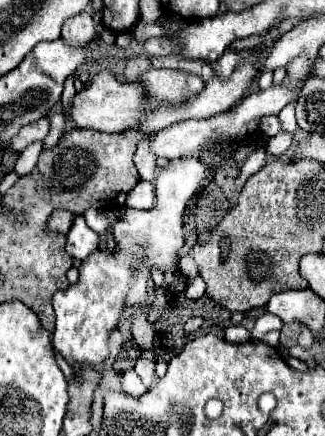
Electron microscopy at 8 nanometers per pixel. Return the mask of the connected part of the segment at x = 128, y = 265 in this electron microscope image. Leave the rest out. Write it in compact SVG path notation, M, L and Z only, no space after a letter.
M176 158L160 168L156 178L156 206L154 210L124 210L124 218L112 228L116 250L96 250L80 266L80 282L66 292L56 292L52 298L56 314L54 348L62 358L78 366L102 364L108 356L108 334L116 328L128 310L152 298L154 284L150 270L156 267L165 276L173 277L178 250L184 244L184 210L200 182L212 172L196 158Z

